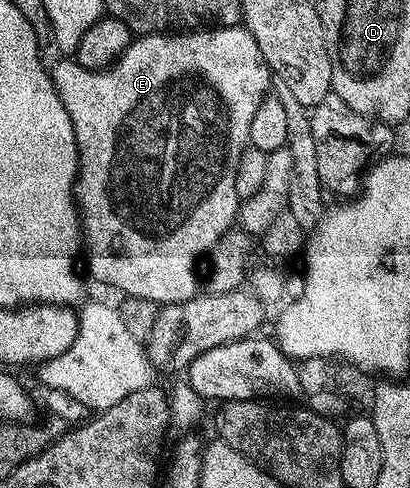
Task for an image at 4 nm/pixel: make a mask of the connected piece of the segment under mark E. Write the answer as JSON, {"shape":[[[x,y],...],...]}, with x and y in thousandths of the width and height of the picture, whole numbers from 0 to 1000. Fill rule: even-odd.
{"shape":[[[590,53],[541,55],[532,64],[520,59],[488,59],[463,68],[390,68],[385,72],[359,72],[332,78],[310,96],[310,105],[295,119],[256,145],[220,145],[200,137],[180,119],[154,117],[141,129],[120,139],[124,148],[124,164],[139,182],[139,199],[149,199],[149,215],[159,215],[159,223],[168,232],[168,248],[178,256],[178,273],[188,281],[188,305],[193,307],[193,371],[188,377],[188,422],[198,443],[198,471],[202,477],[202,494],[207,500],[207,547],[222,553],[222,564],[241,580],[254,580],[261,588],[283,588],[290,596],[302,596],[300,605],[322,613],[351,613],[354,617],[373,617],[390,625],[412,621],[449,621],[476,611],[490,588],[490,564],[476,557],[476,545],[485,539],[493,523],[512,525],[549,484],[576,463],[588,410],[578,395],[578,342],[588,338],[588,314],[610,295],[607,256],[617,256],[617,240],[627,240],[627,223],[641,213],[644,203],[654,201],[656,189],[663,184],[663,150],[651,139],[651,127],[637,117],[637,100],[627,100],[627,84],[617,84],[617,76]],[[495,129],[517,129],[524,137],[554,137],[554,195],[544,186],[524,186],[512,195],[510,189],[495,186]]]}

